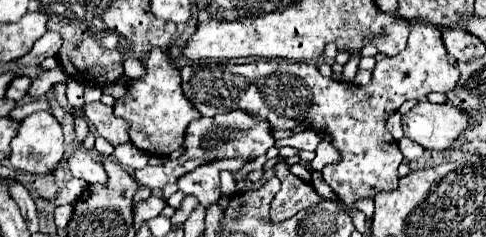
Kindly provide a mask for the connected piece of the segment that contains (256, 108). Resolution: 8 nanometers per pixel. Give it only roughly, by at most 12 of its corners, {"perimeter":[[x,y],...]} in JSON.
{"perimeter":[[435,26],[367,86],[307,62],[191,64],[201,116],[245,110],[329,134],[323,178],[347,210],[397,188],[397,108],[459,80]]}

